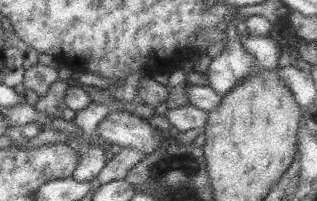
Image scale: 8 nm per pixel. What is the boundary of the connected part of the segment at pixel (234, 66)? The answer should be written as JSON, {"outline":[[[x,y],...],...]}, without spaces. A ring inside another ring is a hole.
{"outline":[[[228,25],[226,30],[226,47],[219,55],[210,60],[206,79],[208,85],[216,94],[223,96],[228,93],[242,77],[258,71],[254,58],[242,48],[234,25]]]}

